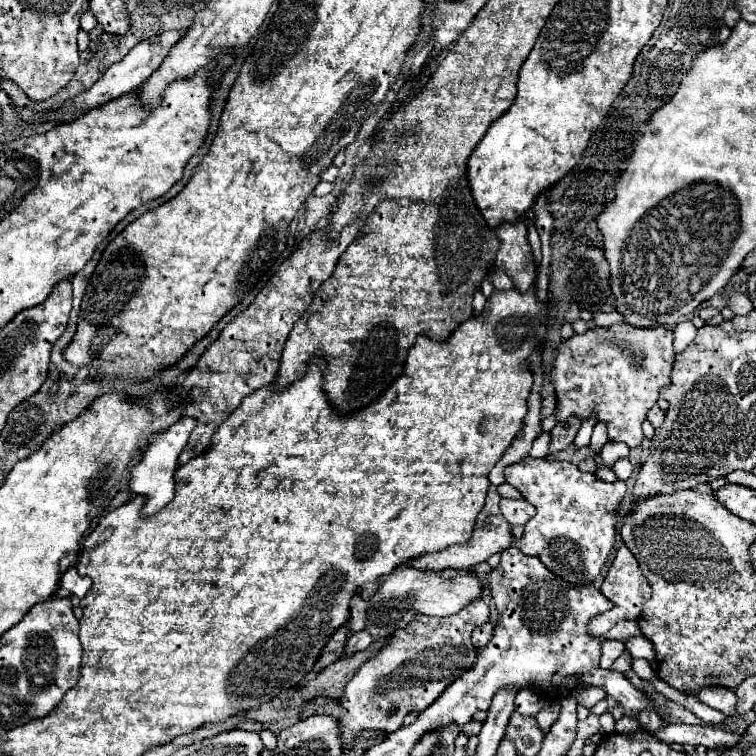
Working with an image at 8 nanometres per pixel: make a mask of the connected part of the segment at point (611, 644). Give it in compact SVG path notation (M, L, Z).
M607 639L605 643L601 643L601 661L599 667L601 669L609 669L613 665L613 661L623 653L623 643L615 639Z

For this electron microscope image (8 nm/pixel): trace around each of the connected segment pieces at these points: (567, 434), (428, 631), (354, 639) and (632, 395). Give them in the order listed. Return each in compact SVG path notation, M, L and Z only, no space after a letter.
M571 419L571 423L569 423L567 427L559 427L559 425L553 427L553 431L551 431L549 453L557 453L557 451L561 451L561 449L567 449L567 447L573 443L579 425L581 425L579 419Z
M479 599L479 603L471 603L471 607L443 619L417 615L403 631L395 631L391 643L375 659L367 661L345 687L339 719L343 745L353 743L365 729L399 729L405 715L427 709L455 679L475 665L477 649L471 643L471 633L487 621L489 607Z
M363 629L359 633L353 633L351 639L349 639L349 643L347 643L347 653L351 655L351 653L357 653L357 651L363 651L371 643L373 643L373 637L371 637L371 633L367 629Z
M617 323L611 327L593 327L583 335L573 335L557 345L557 357L553 359L549 371L549 381L553 383L557 397L555 419L557 423L567 423L569 417L577 415L585 421L593 413L599 423L607 425L607 437L611 441L621 441L631 449L639 447L643 441L641 425L647 417L647 411L657 403L659 391L669 385L673 363L675 363L673 331L667 327L639 329L627 323Z

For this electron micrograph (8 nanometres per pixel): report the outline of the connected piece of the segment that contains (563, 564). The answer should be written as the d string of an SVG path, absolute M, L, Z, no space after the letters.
M523 459L505 467L505 481L513 485L523 499L537 507L537 513L525 525L523 537L517 541L525 555L541 559L541 563L573 587L593 583L607 563L615 545L615 513L625 497L623 481L605 483L593 473L583 473L577 465L551 459Z

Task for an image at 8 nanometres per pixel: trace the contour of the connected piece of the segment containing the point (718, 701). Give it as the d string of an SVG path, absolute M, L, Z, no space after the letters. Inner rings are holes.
M711 687L707 691L701 691L697 695L705 705L709 705L711 709L723 711L725 715L735 715L735 703L737 703L737 695L733 691L727 691L725 687Z

